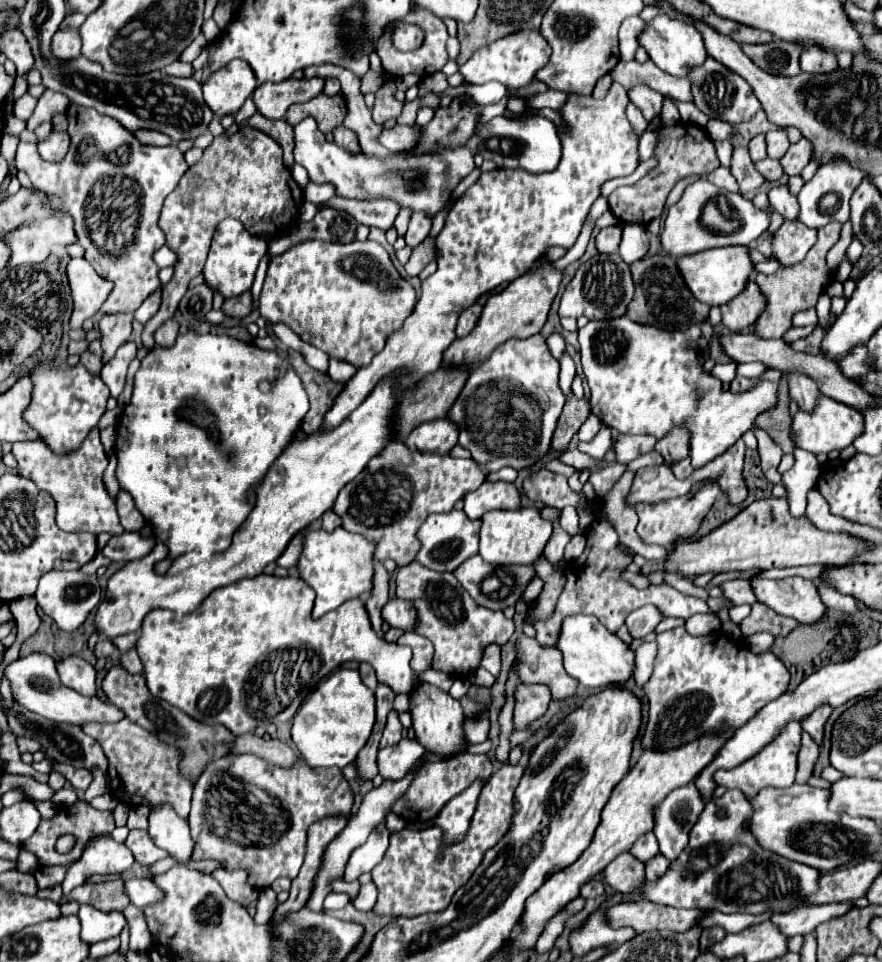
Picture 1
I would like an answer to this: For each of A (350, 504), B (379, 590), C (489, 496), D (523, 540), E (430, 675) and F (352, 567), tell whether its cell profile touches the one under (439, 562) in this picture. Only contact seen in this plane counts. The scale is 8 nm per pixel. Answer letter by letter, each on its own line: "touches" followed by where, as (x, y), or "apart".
A: touches (421, 525)
B: apart
C: touches (469, 518)
D: touches (478, 536)
E: apart
F: apart

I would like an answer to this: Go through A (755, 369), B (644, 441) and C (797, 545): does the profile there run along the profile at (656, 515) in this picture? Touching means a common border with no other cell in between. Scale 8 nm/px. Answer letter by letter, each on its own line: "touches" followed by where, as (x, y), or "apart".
A: apart
B: apart
C: touches (680, 540)

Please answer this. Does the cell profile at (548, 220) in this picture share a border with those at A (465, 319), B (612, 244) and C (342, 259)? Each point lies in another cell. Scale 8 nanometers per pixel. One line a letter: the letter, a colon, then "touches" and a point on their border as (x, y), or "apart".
A: touches (458, 318)
B: apart
C: touches (389, 336)

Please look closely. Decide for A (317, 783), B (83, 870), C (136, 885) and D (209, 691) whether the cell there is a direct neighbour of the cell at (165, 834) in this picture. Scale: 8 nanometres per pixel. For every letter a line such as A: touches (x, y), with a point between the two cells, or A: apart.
A: touches (191, 838)
B: apart
C: apart
D: apart

